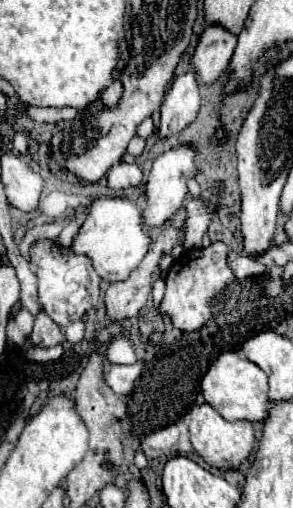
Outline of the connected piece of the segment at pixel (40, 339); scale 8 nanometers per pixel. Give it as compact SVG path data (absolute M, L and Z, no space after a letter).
M44 309L36 315L34 331L32 331L30 337L32 337L36 347L52 347L52 345L58 345L58 343L66 341L62 327L58 323L54 323Z

